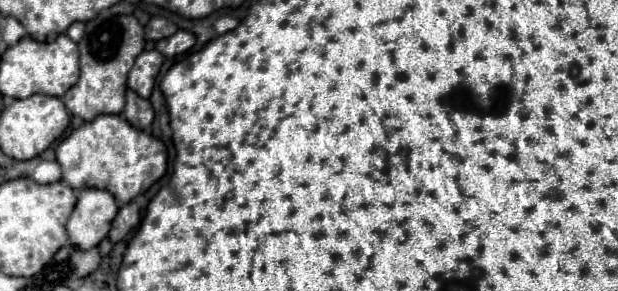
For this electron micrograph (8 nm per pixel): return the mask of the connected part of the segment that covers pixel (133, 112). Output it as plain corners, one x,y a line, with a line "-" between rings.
127,92
127,104
123,110
123,116
127,118
127,122
139,130
147,130
155,118
153,106
149,104
149,100
139,98
135,92

